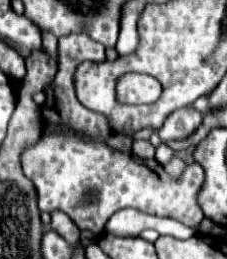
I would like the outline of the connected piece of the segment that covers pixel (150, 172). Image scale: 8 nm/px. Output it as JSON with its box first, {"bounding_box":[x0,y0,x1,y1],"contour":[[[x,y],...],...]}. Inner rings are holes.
{"bounding_box":[21,34,205,236],"contour":[[[69,34],[69,36],[63,36],[63,40],[59,38],[59,70],[57,70],[57,76],[53,78],[51,86],[45,88],[45,94],[47,94],[47,100],[45,104],[41,106],[43,110],[43,120],[47,124],[67,124],[71,126],[73,130],[79,130],[79,136],[85,136],[85,138],[65,138],[65,136],[57,136],[57,138],[49,138],[49,136],[43,136],[39,138],[37,144],[33,144],[31,148],[27,148],[21,156],[21,162],[23,162],[23,172],[25,176],[35,184],[37,188],[37,196],[39,196],[39,208],[43,212],[51,212],[51,210],[63,210],[65,214],[71,216],[71,220],[81,228],[81,230],[91,230],[93,234],[101,236],[103,234],[103,226],[105,222],[111,218],[111,214],[115,214],[117,210],[121,208],[137,208],[139,212],[145,212],[145,214],[153,214],[153,216],[167,216],[167,218],[175,218],[179,222],[183,222],[185,226],[197,226],[201,220],[203,220],[203,210],[199,208],[199,202],[197,202],[197,196],[199,196],[199,190],[203,188],[203,180],[205,180],[205,172],[199,164],[189,164],[183,172],[183,178],[181,182],[175,182],[167,176],[167,172],[163,170],[163,166],[157,162],[157,160],[143,160],[135,154],[123,154],[123,152],[115,152],[111,150],[103,138],[107,136],[107,132],[111,132],[107,120],[101,116],[101,114],[95,114],[87,108],[83,108],[75,96],[75,84],[73,84],[73,78],[75,78],[76,67],[83,62],[83,60],[95,60],[95,62],[103,62],[105,60],[105,48],[103,44],[87,38],[85,34]],[[87,190],[97,190],[97,200],[91,202],[89,206],[81,206],[83,202],[83,196]]]}

